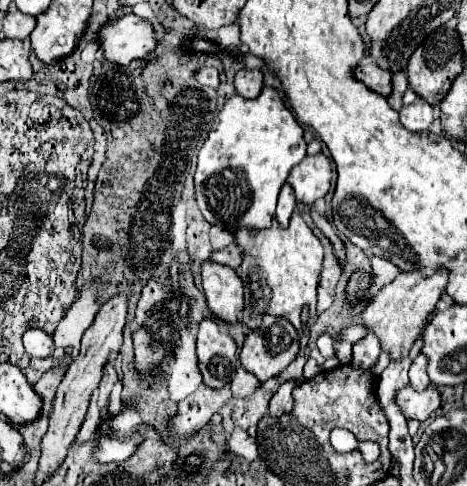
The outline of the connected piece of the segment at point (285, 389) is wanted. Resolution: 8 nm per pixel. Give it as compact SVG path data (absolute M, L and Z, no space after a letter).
M286 381L278 387L278 391L272 395L270 399L270 415L278 417L278 415L286 415L292 411L294 399L292 399L292 389L296 387L296 381Z

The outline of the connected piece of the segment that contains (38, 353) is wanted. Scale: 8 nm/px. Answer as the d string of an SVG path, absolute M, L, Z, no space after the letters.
M28 329L24 333L24 347L30 357L50 357L54 353L54 341L42 329Z

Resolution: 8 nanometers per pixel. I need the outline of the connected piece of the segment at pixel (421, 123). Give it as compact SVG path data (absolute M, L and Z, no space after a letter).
M416 99L412 105L404 105L400 109L400 121L408 131L420 133L420 131L428 131L430 123L432 123L432 105L426 103L424 99Z

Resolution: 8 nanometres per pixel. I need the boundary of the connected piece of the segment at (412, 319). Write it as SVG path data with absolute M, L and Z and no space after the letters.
M400 271L394 281L384 285L372 303L362 311L362 323L372 329L382 341L382 349L392 353L392 359L408 355L410 347L416 343L428 315L436 309L440 295L448 283L448 271L436 271L436 275L424 277L420 271Z

